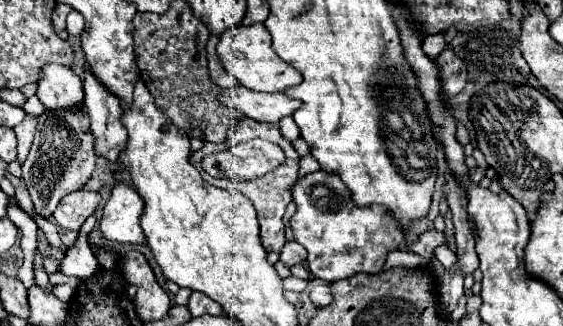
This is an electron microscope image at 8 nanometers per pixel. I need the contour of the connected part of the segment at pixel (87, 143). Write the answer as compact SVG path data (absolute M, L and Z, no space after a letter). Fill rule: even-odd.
M83 105L75 109L57 109L41 113L37 117L33 145L23 163L23 179L27 181L35 211L43 217L51 217L61 197L81 189L91 179L95 171L95 161L95 137L89 129L89 115Z

